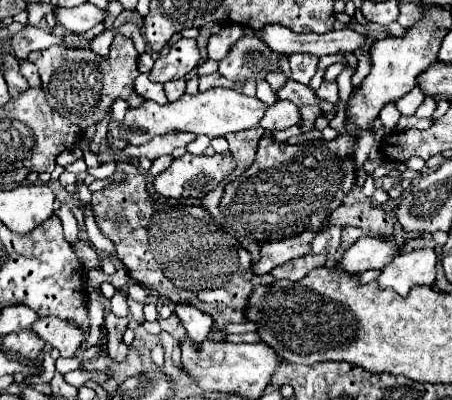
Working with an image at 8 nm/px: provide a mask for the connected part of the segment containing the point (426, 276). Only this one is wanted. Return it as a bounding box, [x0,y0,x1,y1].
[378,249,436,297]

